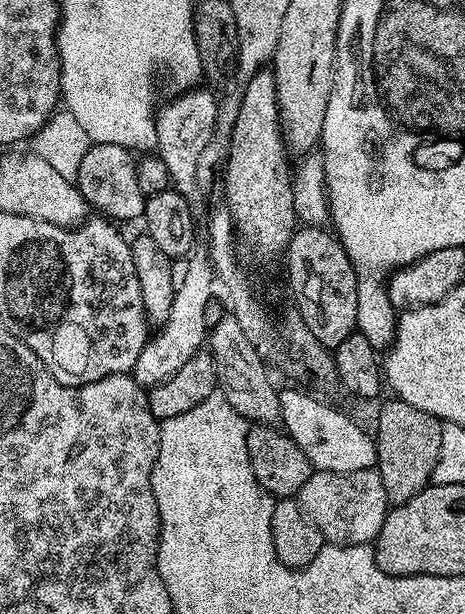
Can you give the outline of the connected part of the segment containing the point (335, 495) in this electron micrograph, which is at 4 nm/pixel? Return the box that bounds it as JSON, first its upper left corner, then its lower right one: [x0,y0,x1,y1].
[296,467,388,549]

